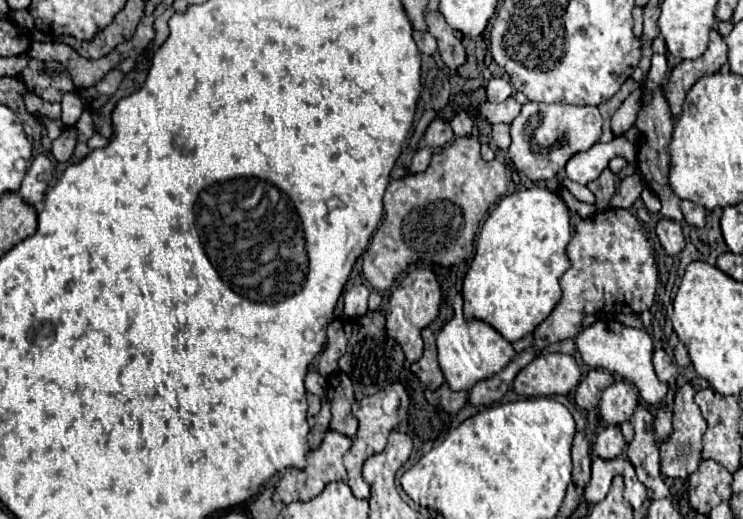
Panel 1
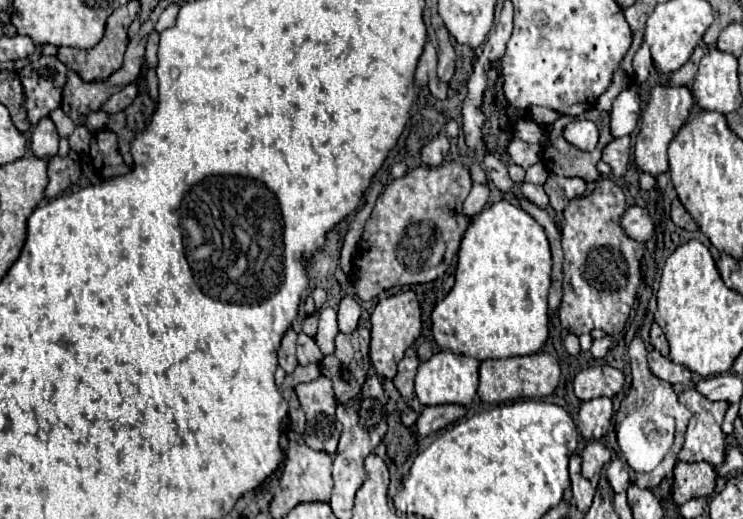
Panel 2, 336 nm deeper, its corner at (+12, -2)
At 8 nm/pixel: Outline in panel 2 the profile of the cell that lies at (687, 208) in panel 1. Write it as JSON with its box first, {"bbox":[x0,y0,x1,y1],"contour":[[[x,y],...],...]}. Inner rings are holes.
{"bbox":[670,200,698,230],"contour":[[[680,200],[672,202],[672,210],[670,210],[670,218],[676,226],[684,228],[684,230],[698,230],[698,224],[692,220],[692,216],[686,212],[686,208],[680,204]]]}

